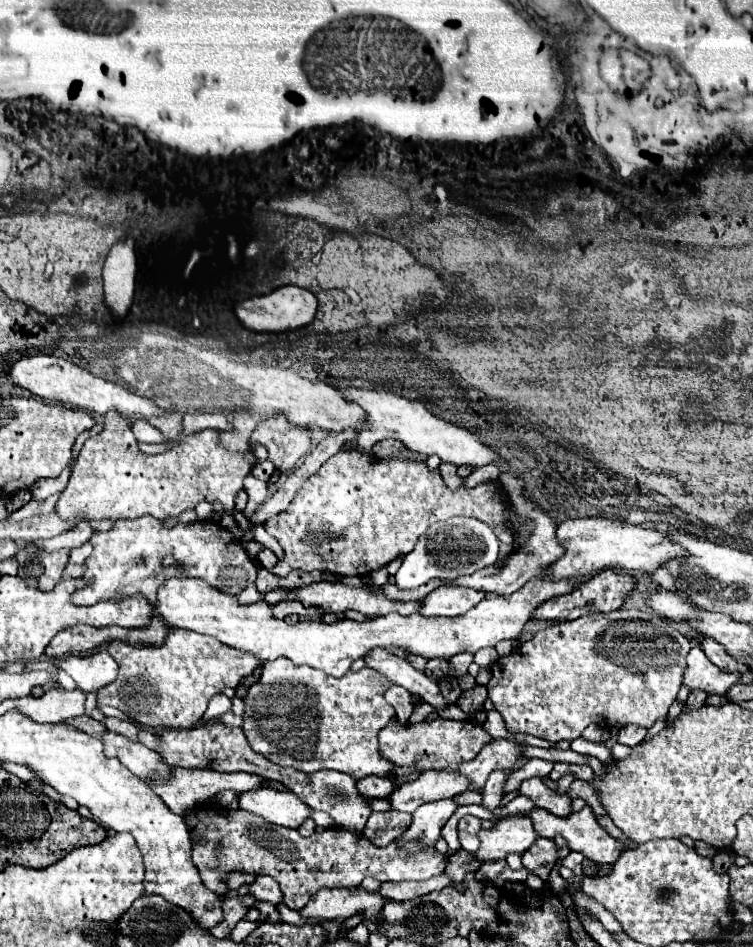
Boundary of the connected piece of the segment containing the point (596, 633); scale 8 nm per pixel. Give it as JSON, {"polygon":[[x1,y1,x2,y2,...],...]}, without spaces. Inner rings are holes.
{"polygon":[[641,609,603,615,587,613,575,621,551,625,539,631,531,641,515,647,491,667,491,681,487,683,489,699,505,719,509,733,527,733,551,743,577,739,591,723,599,727,625,727,633,723,649,729,657,719,667,717,671,703,677,699,687,665,685,657,691,649,691,641,675,629,669,631,671,637,659,637,659,625,669,627,659,613]]}

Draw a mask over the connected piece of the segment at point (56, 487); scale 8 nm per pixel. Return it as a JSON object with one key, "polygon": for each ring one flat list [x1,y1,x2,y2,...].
{"polygon":[[71,465,71,467,67,467,67,469,65,469,59,477,55,477,55,479,39,479,39,481,31,487,33,499,47,499,49,495,63,491,63,489,65,489,65,485,67,485,67,481,69,481,71,469,73,469,73,465]]}

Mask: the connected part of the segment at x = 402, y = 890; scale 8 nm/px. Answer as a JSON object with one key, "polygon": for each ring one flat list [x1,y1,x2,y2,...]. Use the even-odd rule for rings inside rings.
{"polygon":[[441,873,435,877,431,877,429,881,403,881,403,883,381,883,381,887,377,891,383,893,383,897,393,899,393,901,409,901,413,897,421,897,429,891,441,891,444,887,453,886,459,891,465,891,463,883,454,883,452,880],[441,883,441,885,439,885]]}

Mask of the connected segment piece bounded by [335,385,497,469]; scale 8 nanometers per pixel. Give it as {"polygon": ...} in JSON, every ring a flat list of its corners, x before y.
{"polygon":[[335,385,343,397,347,401,353,401,357,405,363,407,365,411,365,429,361,429,361,445,357,445,357,449,361,449,363,453,371,453,371,447,381,441,381,439,397,439,401,441,407,449,421,453,421,455,439,455,443,461,449,461,457,467,461,465,471,465,471,467,483,467,487,463,497,465,497,455,485,447,483,443,477,441,477,437,463,429,457,427,437,415,433,415,429,409,425,409,425,405,421,405,419,401,411,401,405,399,393,391,369,391,369,389,355,389,355,387,341,387]]}

